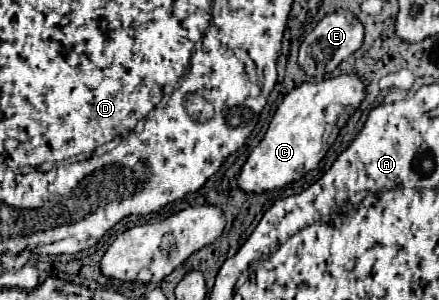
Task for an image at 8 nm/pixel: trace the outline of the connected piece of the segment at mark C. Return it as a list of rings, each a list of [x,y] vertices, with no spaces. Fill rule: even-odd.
[[[340,74],[322,82],[306,82],[286,94],[276,108],[264,138],[242,164],[236,186],[246,194],[262,194],[284,188],[314,170],[336,140],[340,128],[366,98],[364,88],[364,82],[356,74]]]

